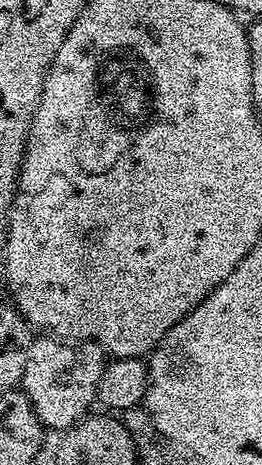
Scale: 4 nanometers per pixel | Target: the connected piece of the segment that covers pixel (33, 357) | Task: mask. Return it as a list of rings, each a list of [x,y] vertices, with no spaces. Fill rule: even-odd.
[[[41,335],[38,337],[41,337],[38,341],[36,338],[29,342],[27,367],[23,371],[20,388],[29,396],[31,407],[46,430],[61,429],[60,431],[68,431],[90,412],[89,404],[94,404],[97,396],[97,384],[101,378],[101,372],[104,371],[107,364],[107,357],[101,346],[96,343],[69,343],[73,345],[60,345],[53,338],[56,336]]]

